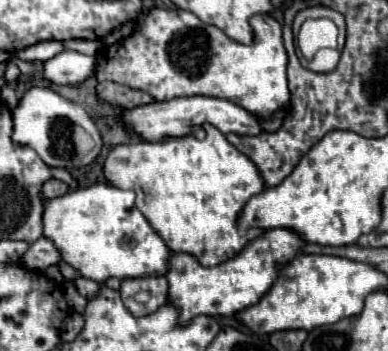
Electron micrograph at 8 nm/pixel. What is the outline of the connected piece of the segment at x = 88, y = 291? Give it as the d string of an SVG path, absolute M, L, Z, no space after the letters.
M83 276L75 278L73 284L75 284L75 288L79 290L79 294L85 296L85 298L93 298L93 296L97 294L97 288L99 288L97 282L93 282L93 280L89 280L89 278L83 278Z

